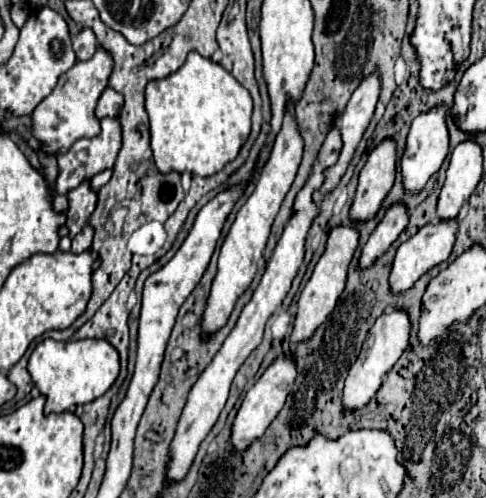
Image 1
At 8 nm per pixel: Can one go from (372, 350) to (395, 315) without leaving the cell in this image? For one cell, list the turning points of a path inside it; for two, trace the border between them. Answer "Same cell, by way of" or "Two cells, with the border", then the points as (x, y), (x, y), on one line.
Same cell, by way of (390, 338)

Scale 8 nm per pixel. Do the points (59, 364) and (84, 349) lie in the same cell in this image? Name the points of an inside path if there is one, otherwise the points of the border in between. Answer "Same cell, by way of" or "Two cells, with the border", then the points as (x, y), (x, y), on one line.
Same cell, by way of (84, 353)

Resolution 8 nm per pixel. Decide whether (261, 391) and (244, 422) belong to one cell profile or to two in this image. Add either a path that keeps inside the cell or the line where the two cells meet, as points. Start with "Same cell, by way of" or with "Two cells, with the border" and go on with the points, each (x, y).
Same cell, by way of (257, 415)

